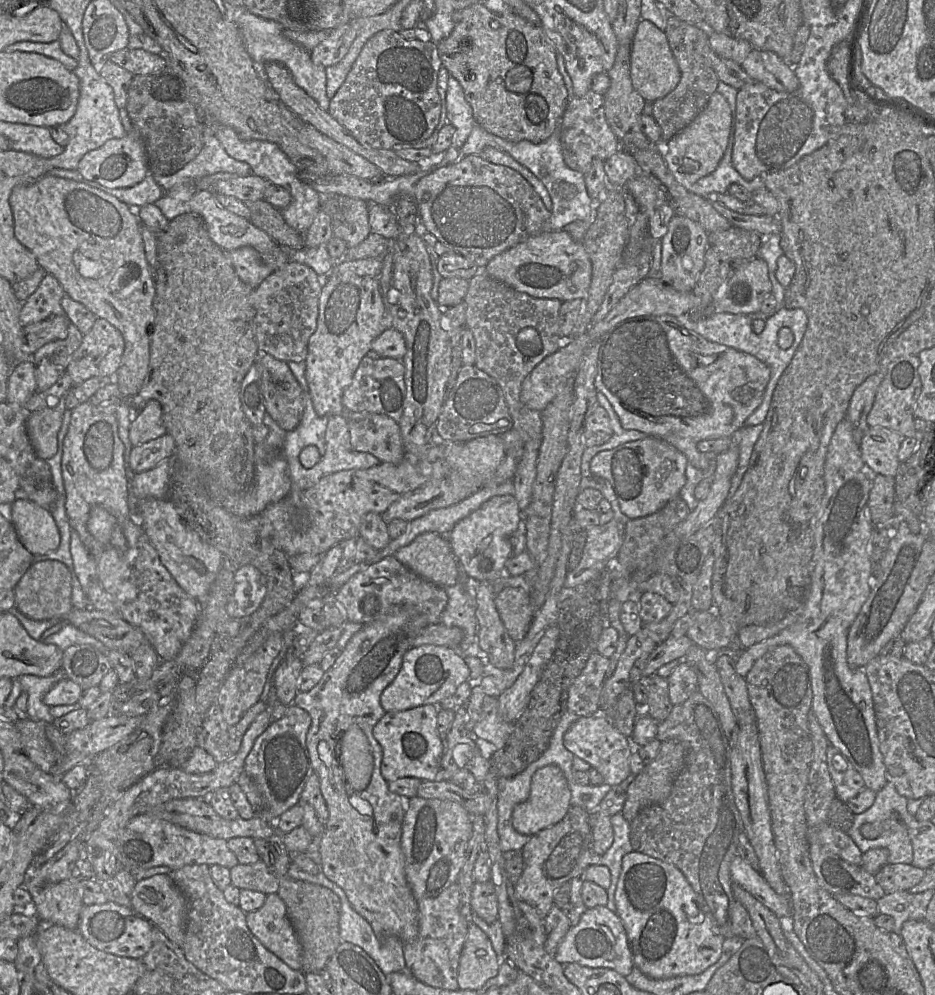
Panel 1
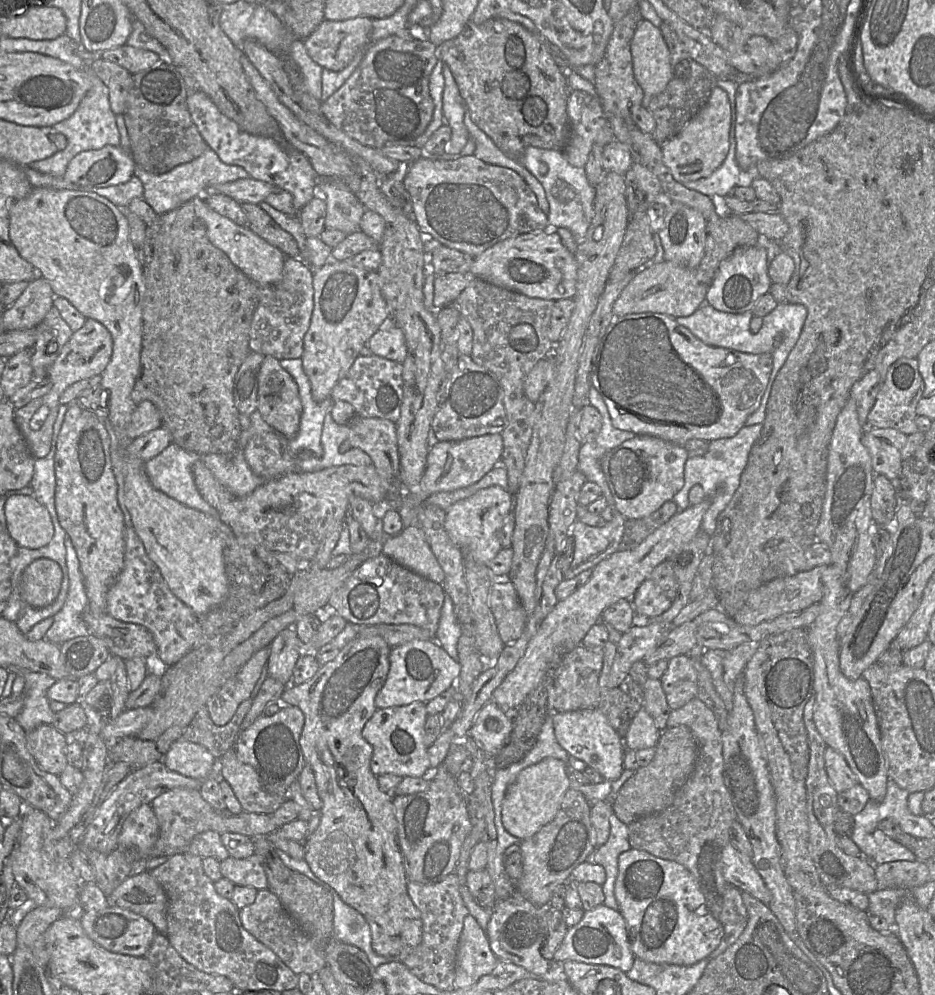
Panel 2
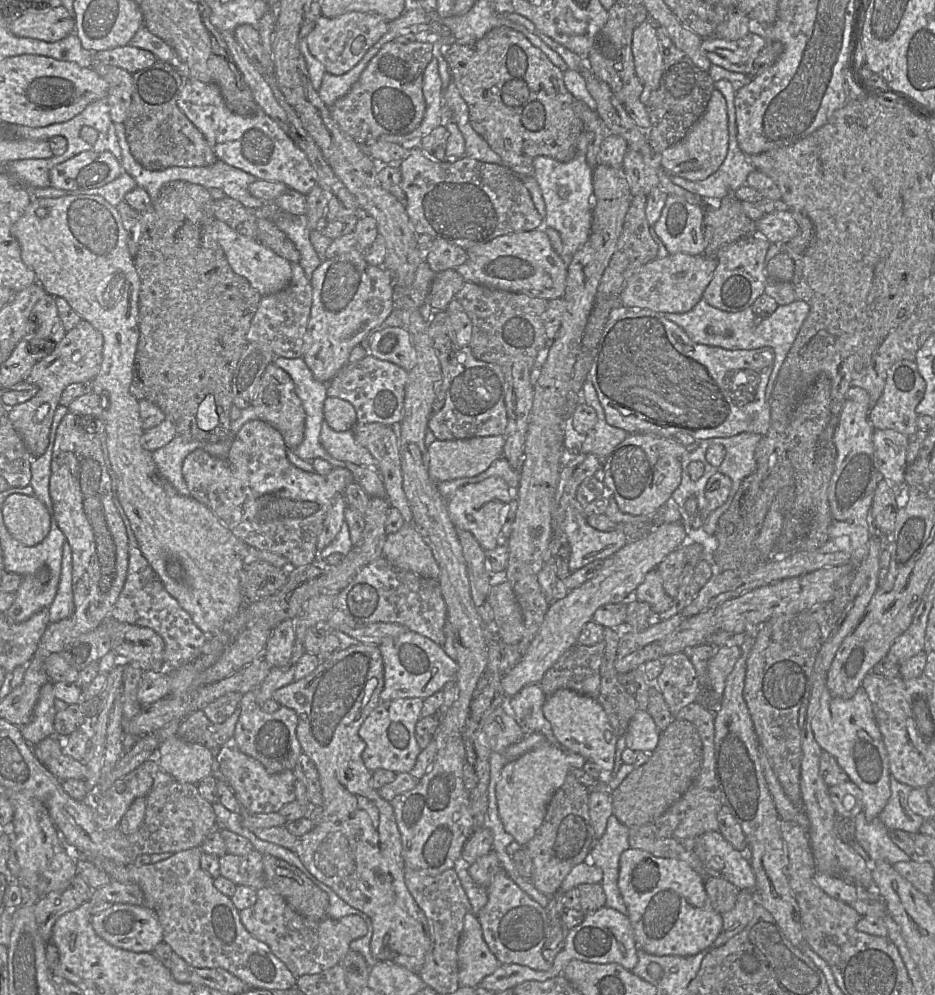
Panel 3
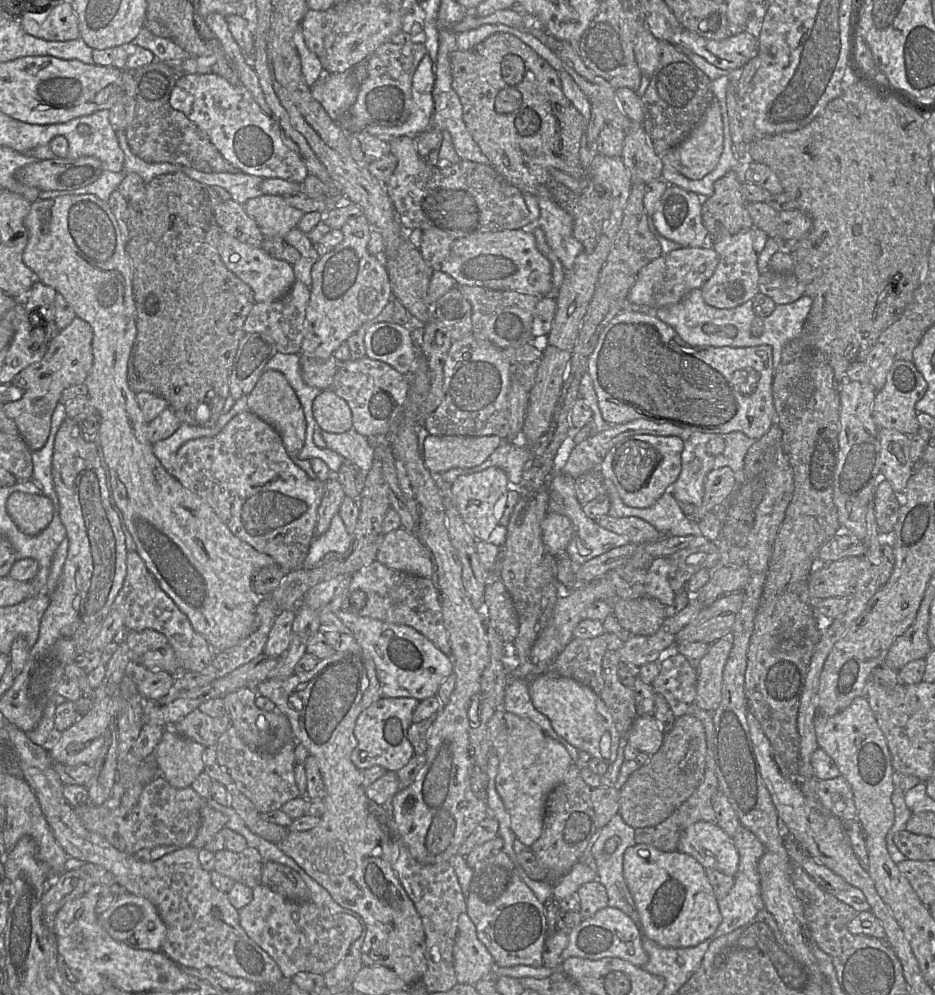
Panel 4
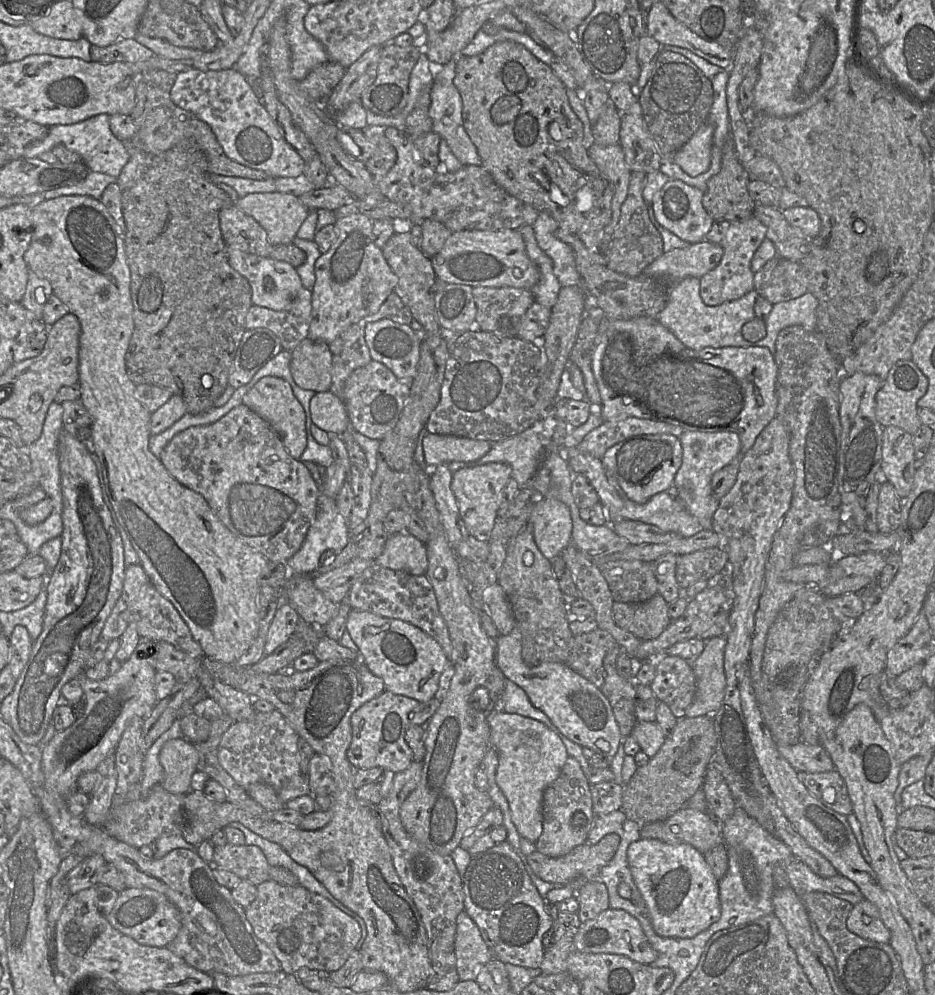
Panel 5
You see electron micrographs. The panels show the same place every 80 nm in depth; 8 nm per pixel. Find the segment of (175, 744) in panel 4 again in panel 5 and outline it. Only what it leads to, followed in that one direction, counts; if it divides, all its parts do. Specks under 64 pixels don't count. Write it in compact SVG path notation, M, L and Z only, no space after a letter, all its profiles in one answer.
M185 738L170 739L159 754L164 769L162 786L173 794L191 790L191 777L198 770L199 752L195 744Z

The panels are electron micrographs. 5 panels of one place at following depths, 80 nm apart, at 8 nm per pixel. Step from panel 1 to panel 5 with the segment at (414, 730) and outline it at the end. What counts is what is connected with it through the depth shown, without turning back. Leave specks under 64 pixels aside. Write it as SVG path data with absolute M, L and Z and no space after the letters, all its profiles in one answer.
M384 690L359 707L350 718L352 741L347 751L347 758L354 768L380 767L393 773L408 768L413 761L412 750L405 741L405 732L410 726L408 713L419 704L415 699Z

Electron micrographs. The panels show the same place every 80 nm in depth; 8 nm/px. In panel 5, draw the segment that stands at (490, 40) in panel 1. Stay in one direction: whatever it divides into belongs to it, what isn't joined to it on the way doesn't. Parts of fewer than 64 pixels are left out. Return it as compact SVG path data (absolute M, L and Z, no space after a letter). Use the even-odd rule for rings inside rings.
M511 40L498 41L489 46L483 52L474 56L459 56L456 58L456 73L454 77L454 84L459 91L462 99L462 120L465 131L467 132L472 143L475 145L477 152L481 158L481 166L487 170L493 177L495 182L502 187L507 193L516 197L522 202L523 205L530 205L534 207L538 212L547 212L557 222L557 236L560 240L567 243L574 251L576 257L577 270L581 277L581 285L583 286L589 300L593 305L599 307L605 317L609 321L613 320L625 320L636 317L650 317L657 318L657 315L665 308L667 304L667 296L670 286L661 279L653 278L641 274L636 277L629 277L618 272L611 270L607 266L607 250L603 252L602 248L602 234L609 224L611 219L611 201L612 191L610 183L608 182L608 196L604 197L601 187L598 187L598 181L606 180L602 177L598 167L594 161L590 158L587 148L584 144L584 126L581 120L572 110L568 97L566 95L567 88L562 81L553 72L551 67L535 57L525 46L520 43ZM585 172L593 172L594 175L601 176L585 176ZM589 193L594 194L592 200L587 202Z

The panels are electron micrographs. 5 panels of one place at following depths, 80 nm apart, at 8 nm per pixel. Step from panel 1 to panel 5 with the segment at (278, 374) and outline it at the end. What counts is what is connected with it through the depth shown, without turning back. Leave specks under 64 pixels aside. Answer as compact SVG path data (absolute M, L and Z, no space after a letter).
M265 376L259 379L244 395L242 404L266 420L279 434L290 456L300 460L307 445L306 417L302 405L287 381L275 376Z

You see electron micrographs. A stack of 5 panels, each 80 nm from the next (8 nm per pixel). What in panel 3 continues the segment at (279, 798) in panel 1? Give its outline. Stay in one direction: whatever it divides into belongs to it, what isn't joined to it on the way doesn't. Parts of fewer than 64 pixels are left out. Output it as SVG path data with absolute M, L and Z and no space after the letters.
M255 690L243 694L239 704L240 716L235 726L234 738L239 749L258 760L268 773L294 770L302 756L302 748L296 735L297 713L281 706L273 713L264 712L255 699Z

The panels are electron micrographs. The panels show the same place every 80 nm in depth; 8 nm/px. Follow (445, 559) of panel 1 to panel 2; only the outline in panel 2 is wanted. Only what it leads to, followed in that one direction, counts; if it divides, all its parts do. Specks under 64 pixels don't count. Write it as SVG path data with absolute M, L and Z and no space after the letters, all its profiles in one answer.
M419 526L405 527L399 534L385 537L382 553L432 582L444 581L444 571Z

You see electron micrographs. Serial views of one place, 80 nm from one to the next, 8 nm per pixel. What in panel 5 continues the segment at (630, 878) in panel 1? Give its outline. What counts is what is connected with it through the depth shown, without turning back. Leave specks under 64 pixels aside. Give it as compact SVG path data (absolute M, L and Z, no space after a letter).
M640 838L628 847L627 859L634 882L649 911L653 929L658 935L692 938L720 918L719 881L704 854L692 845Z

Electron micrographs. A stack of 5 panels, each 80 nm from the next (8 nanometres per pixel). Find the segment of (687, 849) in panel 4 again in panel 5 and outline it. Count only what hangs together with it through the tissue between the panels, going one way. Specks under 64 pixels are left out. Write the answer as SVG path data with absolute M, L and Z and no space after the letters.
M682 807L663 821L661 841L687 843L704 854L723 844L723 837L720 824L708 812Z

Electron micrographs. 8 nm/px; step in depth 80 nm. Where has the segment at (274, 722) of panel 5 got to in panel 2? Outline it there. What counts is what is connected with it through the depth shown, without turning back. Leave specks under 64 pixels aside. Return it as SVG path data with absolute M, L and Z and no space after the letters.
M235 748L218 760L214 775L230 784L243 811L249 813L272 815L288 799L268 793L254 768L239 760Z

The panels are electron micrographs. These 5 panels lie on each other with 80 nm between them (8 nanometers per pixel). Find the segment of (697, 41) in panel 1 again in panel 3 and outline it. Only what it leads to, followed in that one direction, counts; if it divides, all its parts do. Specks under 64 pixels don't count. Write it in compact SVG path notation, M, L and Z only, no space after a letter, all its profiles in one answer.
M663 27L656 29L663 56L663 71L658 88L650 92L645 103L650 118L650 127L645 132L654 153L660 154L685 137L704 113L715 87L709 73L698 68L687 54L674 45Z

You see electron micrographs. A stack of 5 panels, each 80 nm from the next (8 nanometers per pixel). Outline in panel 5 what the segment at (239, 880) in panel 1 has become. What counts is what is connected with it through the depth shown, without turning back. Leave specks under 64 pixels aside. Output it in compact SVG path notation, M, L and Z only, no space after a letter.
M226 843L214 847L213 867L236 874L258 886L269 880L269 864L262 850L255 845L232 845Z

